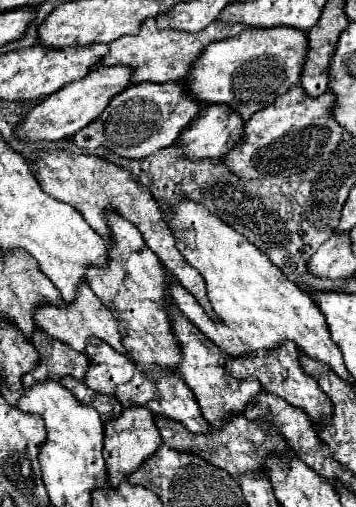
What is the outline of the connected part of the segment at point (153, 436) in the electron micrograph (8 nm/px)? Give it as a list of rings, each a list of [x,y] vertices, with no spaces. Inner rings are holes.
[[[129,407],[121,413],[119,419],[107,421],[103,457],[107,463],[111,487],[117,487],[121,483],[121,479],[127,479],[131,473],[135,473],[141,467],[141,463],[145,463],[147,457],[151,457],[159,449],[161,443],[163,443],[163,439],[159,435],[159,429],[155,427],[151,411],[147,411],[143,407]]]

